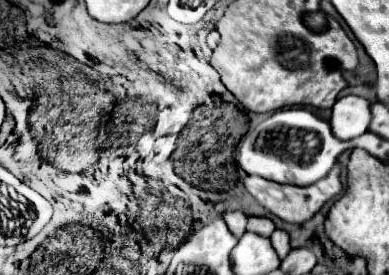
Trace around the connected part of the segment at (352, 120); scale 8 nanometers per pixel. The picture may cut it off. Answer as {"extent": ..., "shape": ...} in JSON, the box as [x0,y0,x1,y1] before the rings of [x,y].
{"extent":[332,95,372,139],"shape":[[[346,95],[342,99],[338,99],[332,107],[332,133],[342,139],[354,139],[360,137],[362,133],[368,131],[372,121],[372,113],[370,113],[370,101],[358,95]]]}

